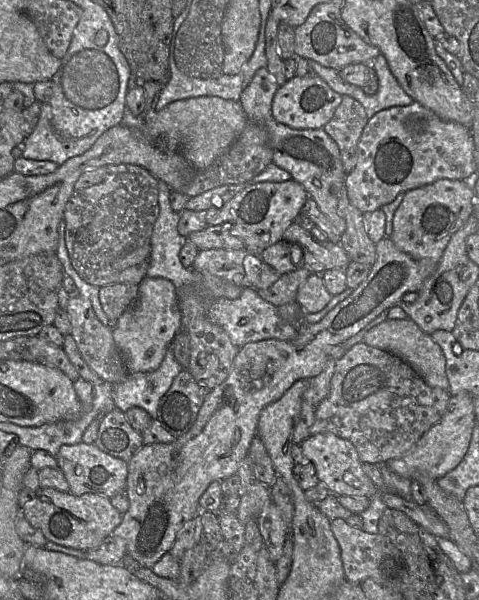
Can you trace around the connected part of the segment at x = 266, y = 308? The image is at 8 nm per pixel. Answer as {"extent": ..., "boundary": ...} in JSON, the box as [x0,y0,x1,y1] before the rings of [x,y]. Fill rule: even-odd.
{"extent":[209,288,298,348],"boundary":[[[245,288],[237,299],[220,298],[209,309],[209,317],[220,325],[229,335],[233,344],[238,348],[251,342],[268,339],[291,341],[296,338],[298,326],[284,321],[273,304],[263,300],[257,290]]]}

